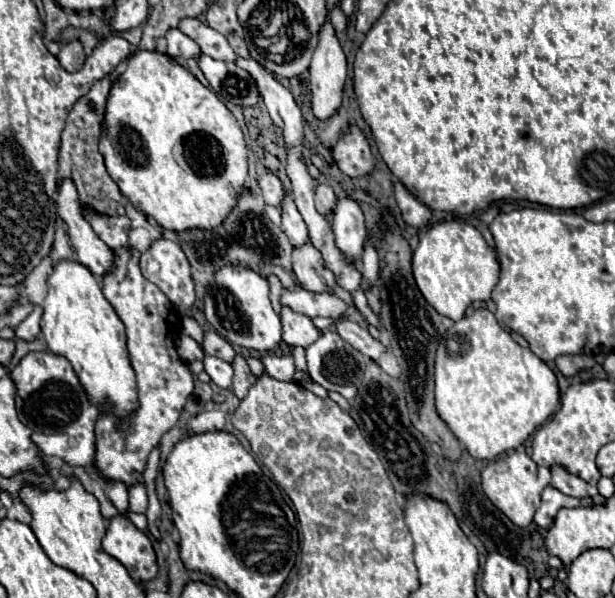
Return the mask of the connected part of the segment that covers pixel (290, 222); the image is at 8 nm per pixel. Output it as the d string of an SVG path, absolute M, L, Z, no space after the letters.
M285 190L285 202L281 202L281 230L287 234L287 238L293 246L309 242L307 226L299 214L289 190Z

